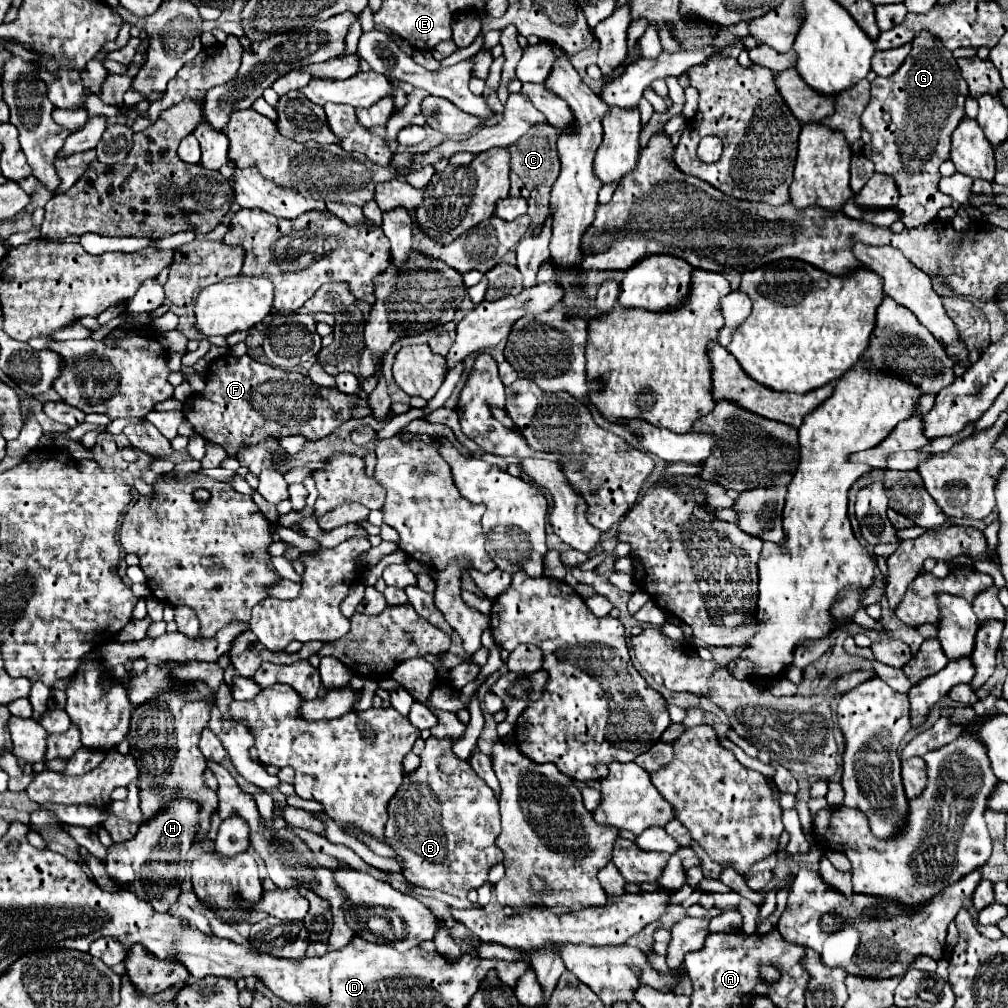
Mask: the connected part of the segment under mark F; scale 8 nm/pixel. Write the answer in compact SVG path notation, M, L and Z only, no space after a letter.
M222 355L222 357L216 357L208 367L206 389L184 401L184 415L200 437L222 445L230 457L236 457L242 445L252 445L252 441L266 441L266 437L282 439L288 435L302 435L306 441L324 439L340 423L368 417L370 405L362 395L346 395L346 393L338 393L338 389L320 387L304 373L282 371L278 367L258 363L250 355L242 355L242 357Z

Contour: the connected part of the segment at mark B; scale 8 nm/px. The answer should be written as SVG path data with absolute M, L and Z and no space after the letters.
M430 737L428 741L434 741L434 743L426 743L426 747L424 747L424 751L422 751L422 763L420 763L420 767L418 767L416 771L412 771L412 773L406 773L406 775L404 775L404 781L402 781L402 785L398 787L398 793L394 793L394 797L392 797L390 803L388 803L386 843L396 851L396 861L400 863L402 873L404 873L404 877L406 877L410 883L414 883L414 885L418 885L418 887L424 887L424 889L440 889L440 891L450 893L450 895L456 895L456 897L466 897L472 887L484 885L484 883L488 881L488 869L490 869L492 865L496 865L496 863L502 861L502 851L500 851L500 849L496 847L496 843L494 843L496 837L498 837L498 833L500 833L498 799L496 799L496 795L492 793L492 789L472 771L470 763L460 761L460 759L452 753L452 745L450 745L448 739L434 739L434 737Z

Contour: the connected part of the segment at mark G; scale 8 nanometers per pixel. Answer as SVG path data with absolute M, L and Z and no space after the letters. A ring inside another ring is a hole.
M920 31L914 37L912 51L896 73L872 81L872 99L862 113L862 127L872 135L870 145L864 147L864 155L876 165L878 173L894 177L900 189L896 207L902 211L906 227L930 223L942 207L950 207L952 203L938 189L938 169L950 159L950 135L964 117L966 97L968 85L958 73L956 59L928 31ZM882 113L890 113L890 123L882 121Z

